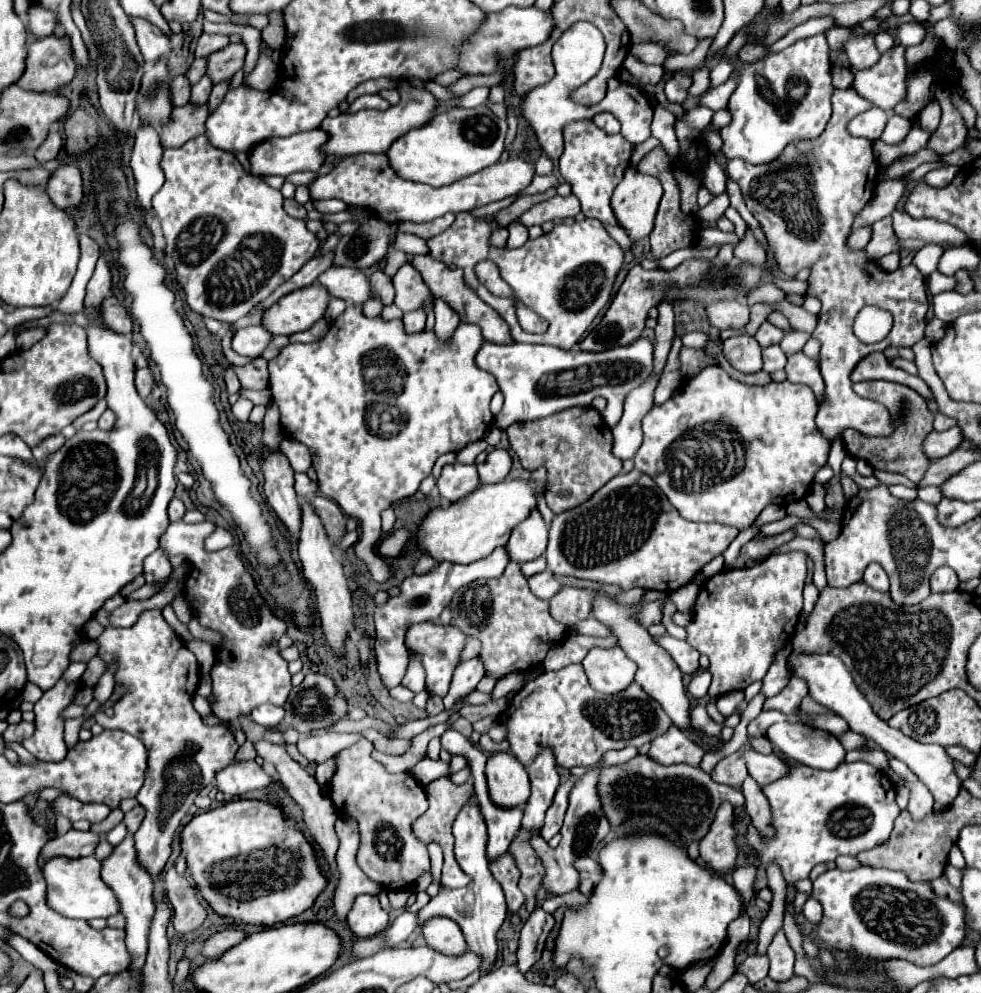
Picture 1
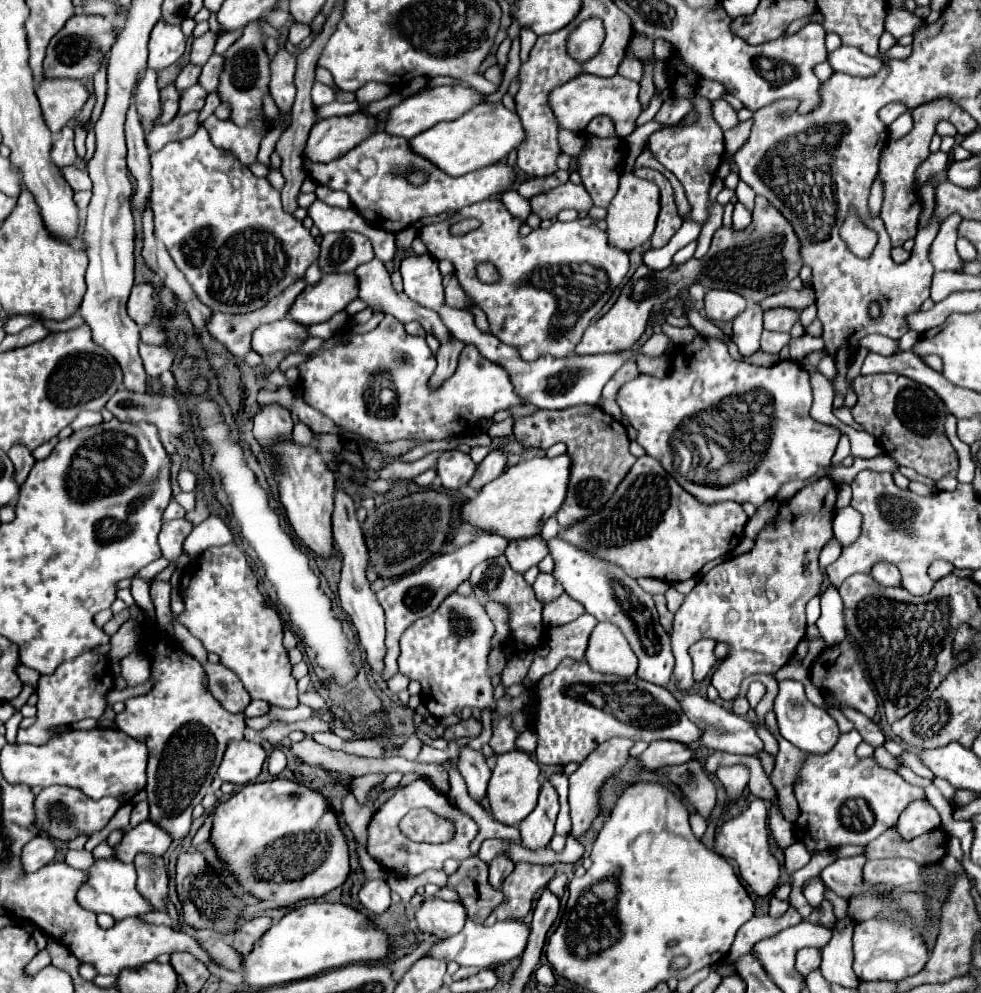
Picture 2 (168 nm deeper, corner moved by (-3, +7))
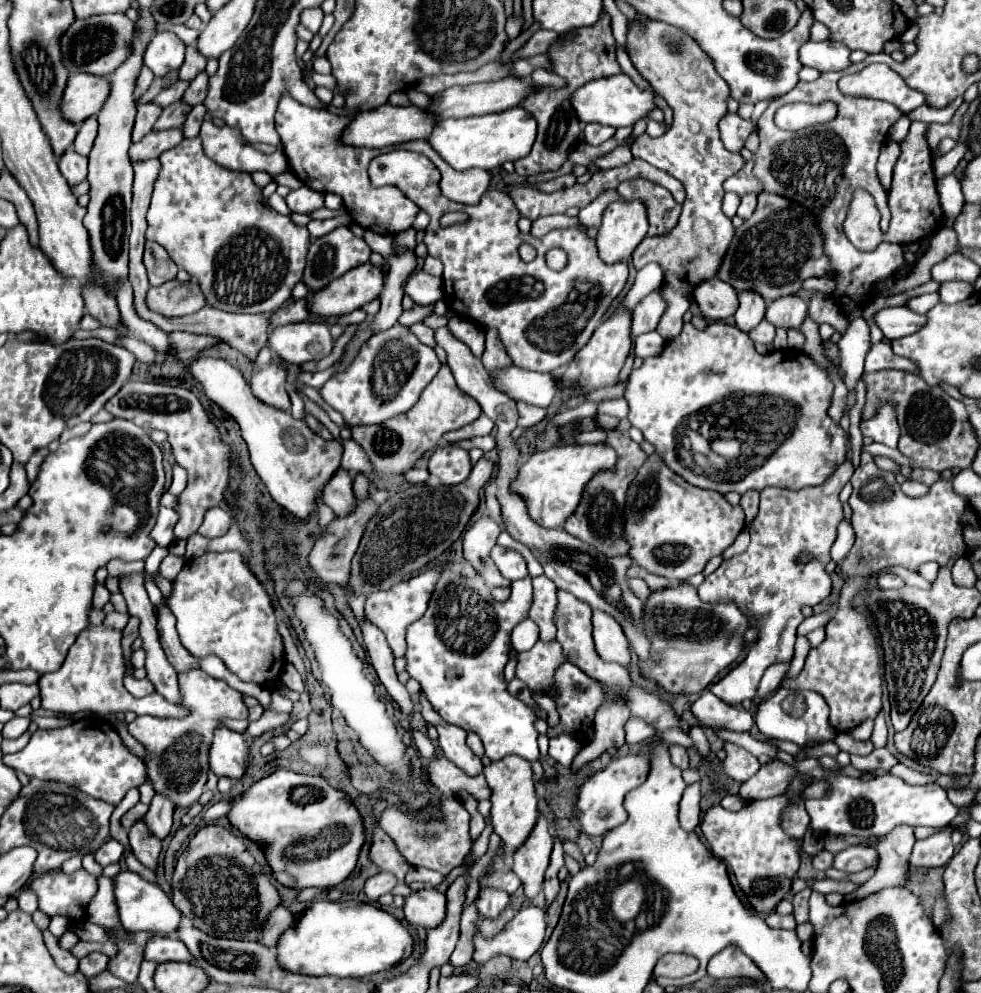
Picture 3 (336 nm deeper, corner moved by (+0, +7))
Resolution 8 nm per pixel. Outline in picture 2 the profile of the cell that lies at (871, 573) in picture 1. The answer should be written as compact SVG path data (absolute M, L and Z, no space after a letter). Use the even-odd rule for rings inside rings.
M887 562L875 564L875 568L871 570L871 576L875 578L877 584L883 584L883 586L899 586L901 584L901 572Z

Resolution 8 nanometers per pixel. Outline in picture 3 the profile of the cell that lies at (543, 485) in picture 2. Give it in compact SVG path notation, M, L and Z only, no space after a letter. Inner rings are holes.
M568 444L552 446L544 452L534 452L528 462L520 466L516 482L512 482L512 492L528 500L528 516L544 528L558 528L574 512L580 502L580 494L586 482L600 470L614 468L616 452L606 444Z

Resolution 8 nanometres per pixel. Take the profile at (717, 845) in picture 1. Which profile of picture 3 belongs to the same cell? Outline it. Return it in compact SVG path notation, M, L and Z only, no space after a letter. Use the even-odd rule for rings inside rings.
M726 742L726 744L724 744L724 750L726 750L726 760L722 762L720 770L722 770L726 776L734 778L736 782L746 782L748 778L752 778L752 776L760 770L758 758L754 758L754 756L752 756L750 752L746 752L744 748Z

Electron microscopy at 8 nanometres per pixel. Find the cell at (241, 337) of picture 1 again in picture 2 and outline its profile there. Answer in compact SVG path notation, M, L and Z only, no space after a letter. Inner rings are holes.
M283 318L271 324L263 324L255 330L251 346L261 356L271 356L275 352L299 352L301 344L309 338L307 326L297 324L291 318Z

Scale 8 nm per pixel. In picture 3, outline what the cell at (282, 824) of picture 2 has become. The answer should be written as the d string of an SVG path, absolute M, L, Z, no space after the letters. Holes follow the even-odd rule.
M276 770L234 800L228 820L246 838L262 844L272 876L294 890L338 886L354 870L364 844L362 818L356 806L322 776Z

